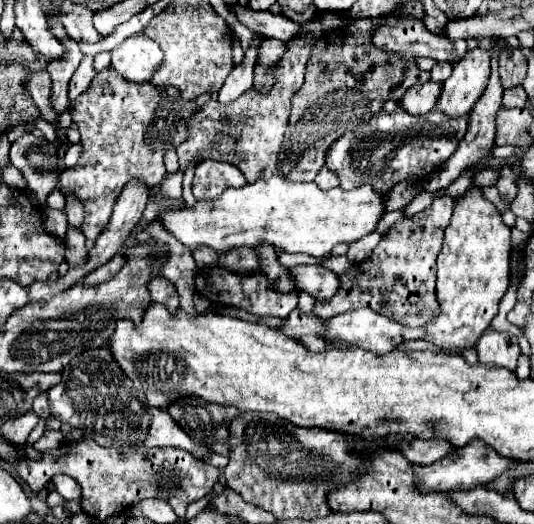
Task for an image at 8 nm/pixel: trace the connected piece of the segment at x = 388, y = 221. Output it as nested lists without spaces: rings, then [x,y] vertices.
[[[399,209],[396,211],[386,212],[384,217],[379,221],[376,231],[384,235],[388,232],[388,229],[398,220],[404,219],[404,210]]]

